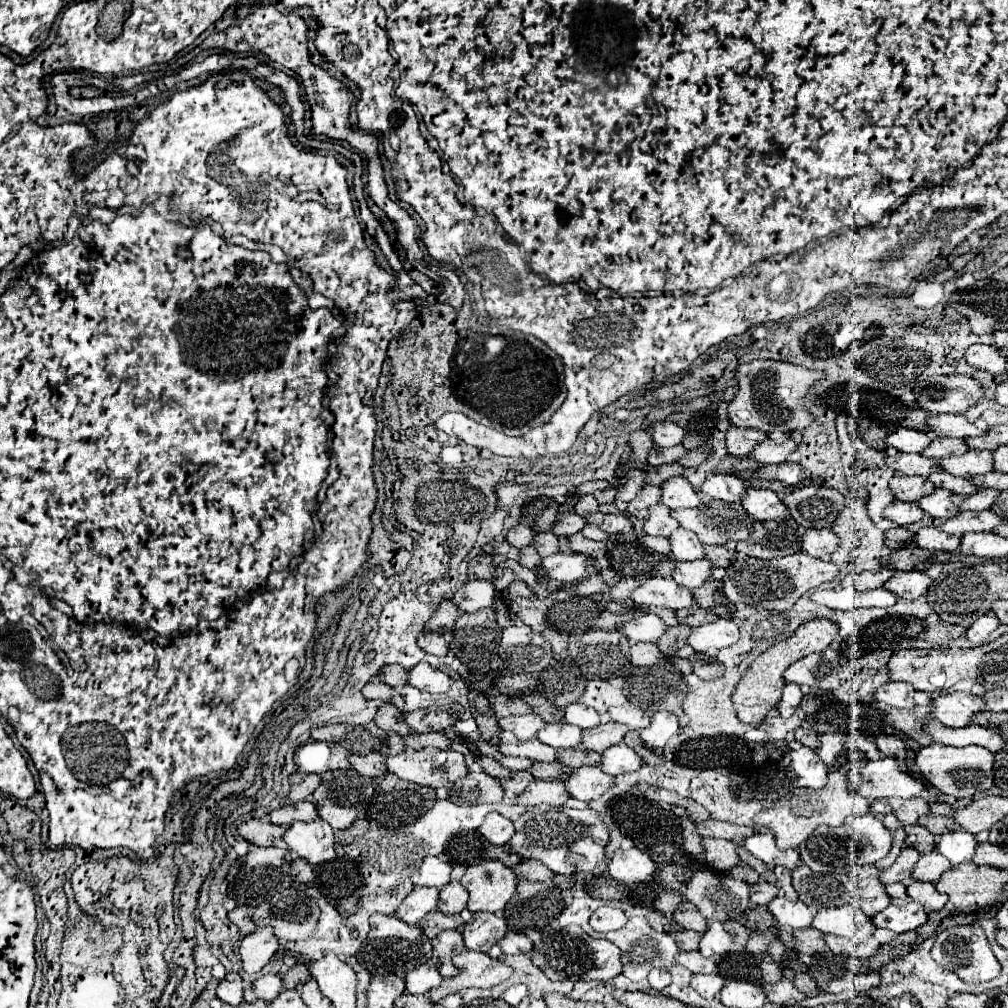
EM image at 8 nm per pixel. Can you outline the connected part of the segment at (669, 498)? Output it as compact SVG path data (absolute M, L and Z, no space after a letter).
M672 477L662 485L662 499L666 507L680 509L680 507L698 507L702 505L698 493L684 477Z

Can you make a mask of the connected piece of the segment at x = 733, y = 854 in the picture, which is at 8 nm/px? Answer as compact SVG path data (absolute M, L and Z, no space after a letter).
M706 837L704 849L706 849L706 861L718 873L728 873L732 867L740 865L740 857L738 857L738 851L736 851L738 843L734 843L734 841Z

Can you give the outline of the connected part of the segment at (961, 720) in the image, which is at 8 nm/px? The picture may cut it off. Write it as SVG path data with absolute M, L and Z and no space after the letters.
M948 693L934 701L932 715L948 727L966 727L972 723L972 717L986 709L986 699L972 693Z

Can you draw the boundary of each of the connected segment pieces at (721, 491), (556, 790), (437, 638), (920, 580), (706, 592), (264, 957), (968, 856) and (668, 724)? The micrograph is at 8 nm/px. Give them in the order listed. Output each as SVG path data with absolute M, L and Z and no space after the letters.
M712 475L704 481L702 489L704 495L710 495L712 499L722 499L728 503L738 503L748 493L748 485L744 479L736 475Z
M534 781L518 801L522 805L564 805L570 799L570 793L564 787L564 781Z
M422 633L422 637L418 637L418 645L430 655L444 657L448 653L448 643L440 633Z
M898 571L884 587L904 599L916 599L920 595L926 595L930 585L932 579L922 571Z
M710 579L706 581L706 585L698 587L696 591L692 591L696 597L696 605L700 605L702 609L718 615L718 617L730 617L736 611L734 603L726 603L726 595L722 593L722 581Z
M258 927L254 933L246 935L240 945L242 965L246 973L258 973L276 955L280 943L272 927Z
M954 831L954 833L944 833L936 841L936 851L942 853L952 865L960 863L970 863L978 847L978 837L968 831Z
M658 711L652 715L652 725L640 731L640 739L644 739L652 749L662 749L678 729L680 721L676 715L668 711Z

